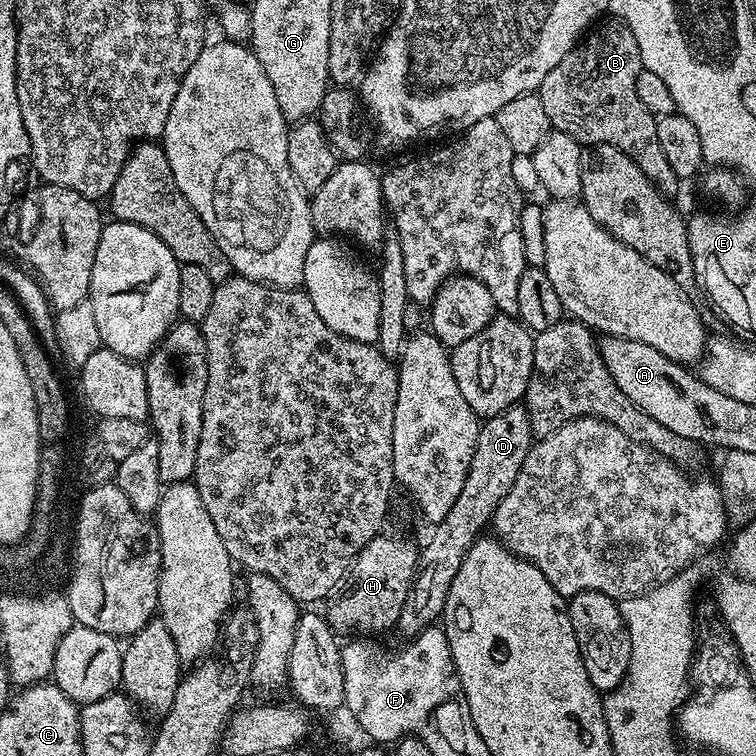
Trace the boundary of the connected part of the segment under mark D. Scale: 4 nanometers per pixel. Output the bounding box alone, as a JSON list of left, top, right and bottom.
[395,407,533,638]

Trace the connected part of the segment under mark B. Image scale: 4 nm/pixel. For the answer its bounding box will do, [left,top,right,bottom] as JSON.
[538,23,682,198]

